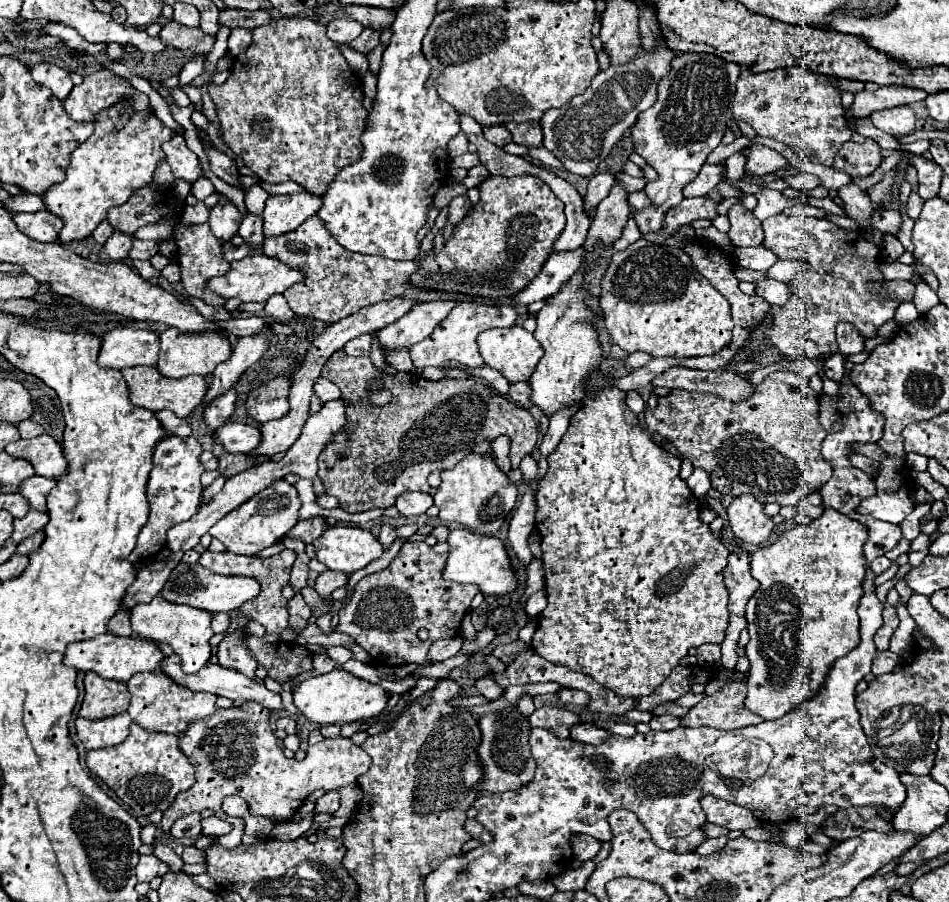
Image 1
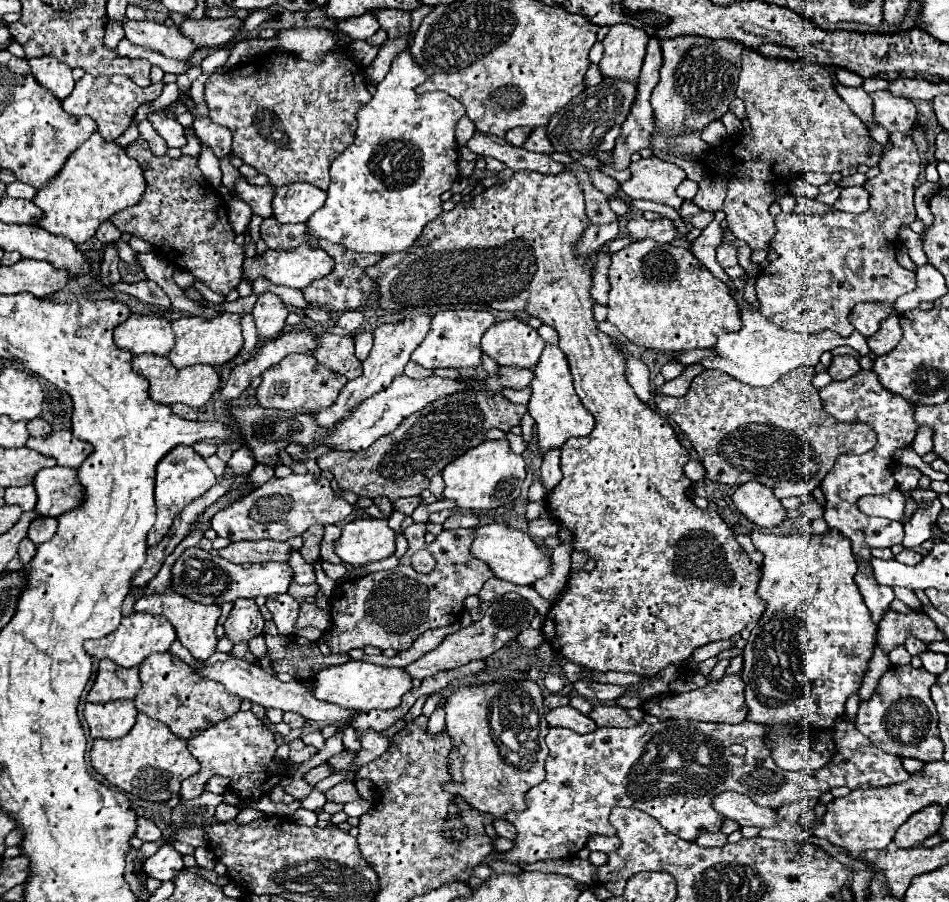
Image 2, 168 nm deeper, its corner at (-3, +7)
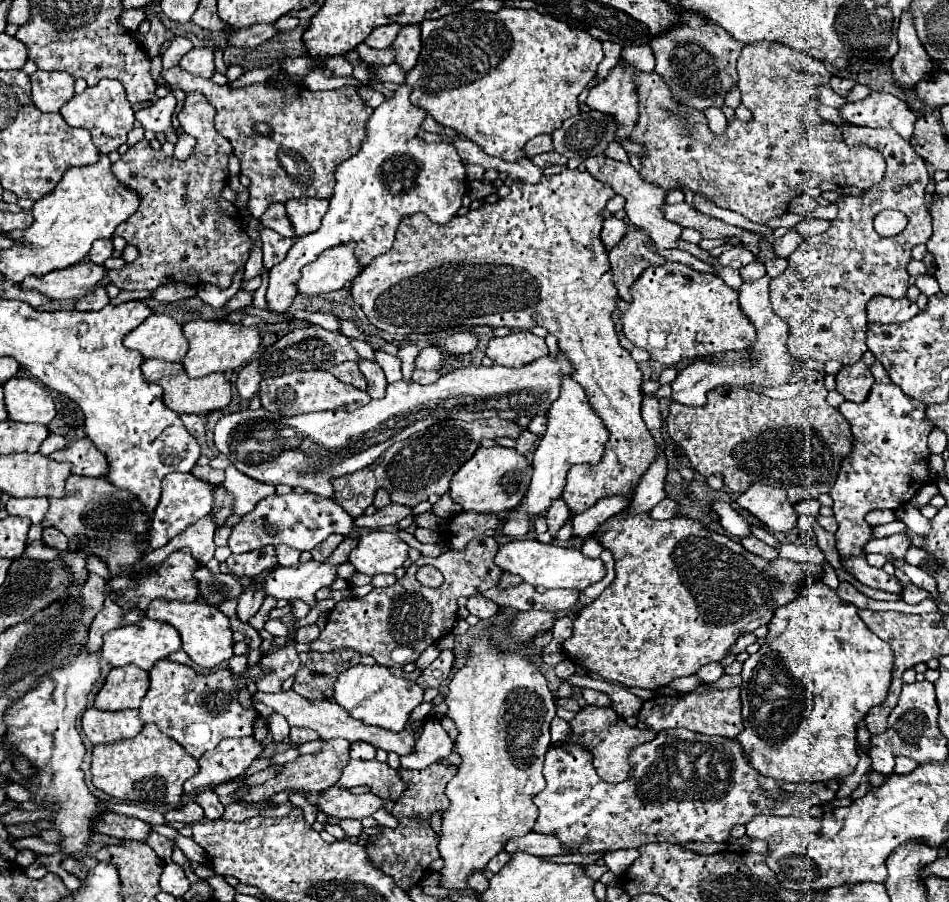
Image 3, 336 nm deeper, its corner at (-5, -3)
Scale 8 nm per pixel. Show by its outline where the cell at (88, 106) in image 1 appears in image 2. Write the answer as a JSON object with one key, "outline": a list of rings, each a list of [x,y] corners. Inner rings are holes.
{"outline":[[[85,74],[75,84],[73,92],[61,104],[63,104],[63,110],[69,114],[75,114],[75,116],[85,114],[85,116],[95,118],[97,132],[107,142],[113,142],[117,136],[121,136],[129,128],[129,122],[131,122],[135,110],[147,100],[153,102],[161,92],[163,92],[163,82],[141,88],[135,82],[131,82],[127,76],[117,76],[117,74],[115,76],[91,76],[91,74]]]}

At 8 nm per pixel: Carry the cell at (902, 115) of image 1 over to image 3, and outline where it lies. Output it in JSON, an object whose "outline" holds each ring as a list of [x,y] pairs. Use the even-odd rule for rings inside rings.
{"outline":[[[871,92],[865,100],[845,104],[839,112],[847,122],[869,128],[893,128],[905,140],[913,134],[913,124],[917,120],[915,112],[897,96]]]}

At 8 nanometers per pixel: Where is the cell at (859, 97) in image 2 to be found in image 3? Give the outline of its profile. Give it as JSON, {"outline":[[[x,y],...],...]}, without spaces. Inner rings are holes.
{"outline":[[[817,86],[817,94],[819,94],[819,100],[825,104],[825,106],[831,106],[831,108],[843,108],[847,104],[847,98],[835,94],[829,86]]]}

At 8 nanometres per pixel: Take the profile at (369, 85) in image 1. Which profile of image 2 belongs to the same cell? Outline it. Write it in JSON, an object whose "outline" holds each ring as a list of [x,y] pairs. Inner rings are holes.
{"outline":[[[379,10],[375,14],[377,14],[377,20],[381,24],[381,28],[389,36],[389,40],[381,46],[373,66],[367,68],[369,80],[373,84],[379,84],[385,78],[393,58],[409,48],[409,42],[411,42],[409,40],[409,34],[411,34],[411,14],[403,12],[403,10]]]}

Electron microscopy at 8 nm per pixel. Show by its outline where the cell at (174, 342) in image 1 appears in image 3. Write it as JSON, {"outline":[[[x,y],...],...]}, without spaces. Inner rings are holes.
{"outline":[[[191,320],[183,326],[183,334],[189,340],[189,350],[183,358],[183,368],[189,378],[201,378],[211,372],[231,372],[245,366],[251,356],[261,346],[259,330],[255,326],[241,326],[229,324],[221,320]]]}

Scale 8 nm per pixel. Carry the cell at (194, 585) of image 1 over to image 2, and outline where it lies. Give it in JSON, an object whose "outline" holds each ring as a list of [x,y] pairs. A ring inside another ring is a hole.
{"outline":[[[187,548],[171,568],[173,590],[189,600],[201,604],[223,604],[235,602],[237,598],[257,598],[287,592],[293,582],[293,570],[289,562],[265,562],[265,564],[233,564],[221,556],[213,556],[201,548]]]}

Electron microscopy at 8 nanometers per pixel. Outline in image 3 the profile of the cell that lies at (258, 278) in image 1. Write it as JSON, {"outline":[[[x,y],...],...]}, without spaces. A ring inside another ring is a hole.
{"outline":[[[345,244],[329,248],[321,252],[317,260],[305,264],[295,286],[299,294],[317,296],[345,288],[359,272],[361,264],[357,264],[357,258],[353,256],[353,244]]]}

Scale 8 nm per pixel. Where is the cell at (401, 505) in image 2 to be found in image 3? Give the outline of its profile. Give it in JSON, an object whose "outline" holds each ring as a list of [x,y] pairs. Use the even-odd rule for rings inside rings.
{"outline":[[[389,504],[381,510],[377,510],[373,516],[359,516],[355,518],[355,526],[363,526],[363,528],[383,528],[383,526],[395,526],[397,522],[401,522],[403,518],[411,516],[411,508],[409,506],[401,506],[401,504]]]}

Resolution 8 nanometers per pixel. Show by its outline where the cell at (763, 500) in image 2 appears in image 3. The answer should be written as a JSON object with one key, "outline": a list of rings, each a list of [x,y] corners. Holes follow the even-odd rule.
{"outline":[[[751,484],[751,488],[737,498],[737,504],[761,520],[771,532],[787,532],[795,528],[797,512],[793,510],[793,504],[789,504],[785,490]]]}

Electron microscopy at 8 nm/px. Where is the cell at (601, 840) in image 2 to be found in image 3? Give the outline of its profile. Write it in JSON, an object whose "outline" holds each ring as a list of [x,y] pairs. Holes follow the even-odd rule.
{"outline":[[[615,850],[615,852],[609,852],[603,856],[607,868],[611,872],[615,872],[617,876],[621,876],[625,872],[625,868],[629,868],[629,864],[639,856],[637,850]]]}

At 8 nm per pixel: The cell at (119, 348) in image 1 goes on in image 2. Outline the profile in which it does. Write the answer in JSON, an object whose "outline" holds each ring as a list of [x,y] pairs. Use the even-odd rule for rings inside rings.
{"outline":[[[131,314],[123,324],[115,328],[115,344],[123,350],[137,354],[159,354],[167,356],[175,344],[171,322],[147,314],[147,316],[137,316]]]}

